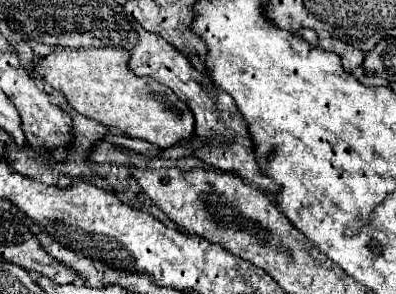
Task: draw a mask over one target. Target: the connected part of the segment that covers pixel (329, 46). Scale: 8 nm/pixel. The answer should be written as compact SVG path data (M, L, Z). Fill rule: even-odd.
M319 39L319 45L327 51L333 51L333 53L339 53L343 57L343 67L347 71L353 71L357 67L363 65L365 61L365 53L345 41L339 41L339 39Z

